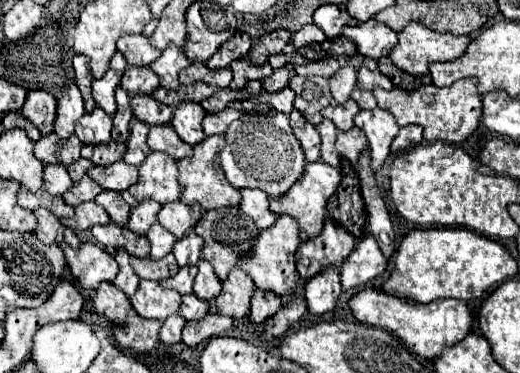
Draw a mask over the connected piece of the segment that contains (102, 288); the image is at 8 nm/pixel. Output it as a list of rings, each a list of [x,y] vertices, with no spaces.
[[[101,283],[95,291],[95,311],[113,325],[113,339],[121,349],[133,353],[149,353],[159,339],[161,321],[141,319],[129,299],[113,283]]]

